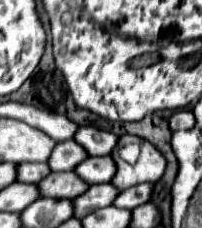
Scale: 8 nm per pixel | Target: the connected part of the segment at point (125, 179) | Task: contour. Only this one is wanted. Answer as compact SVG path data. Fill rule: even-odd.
M129 134L121 136L121 140L119 140L119 144L131 144L131 142L141 146L141 156L135 164L127 164L119 156L115 156L117 174L111 180L111 184L117 186L119 190L127 190L127 188L143 184L143 182L157 182L167 168L167 160L163 160L163 154L159 154L159 150L155 150L155 146L151 146L151 142L147 142L139 136L129 136Z

